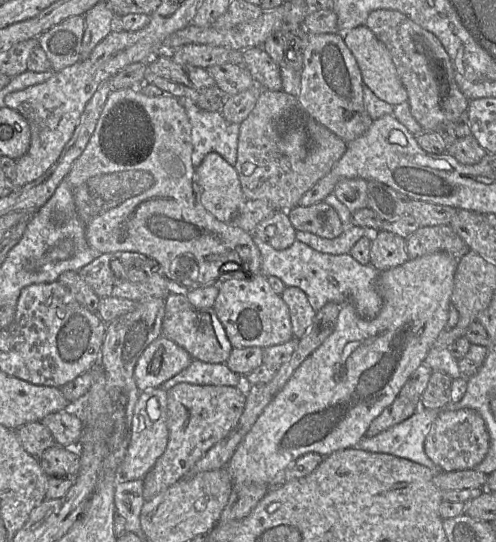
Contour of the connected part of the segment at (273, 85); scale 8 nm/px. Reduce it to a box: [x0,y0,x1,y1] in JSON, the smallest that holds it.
[242,46,282,90]

